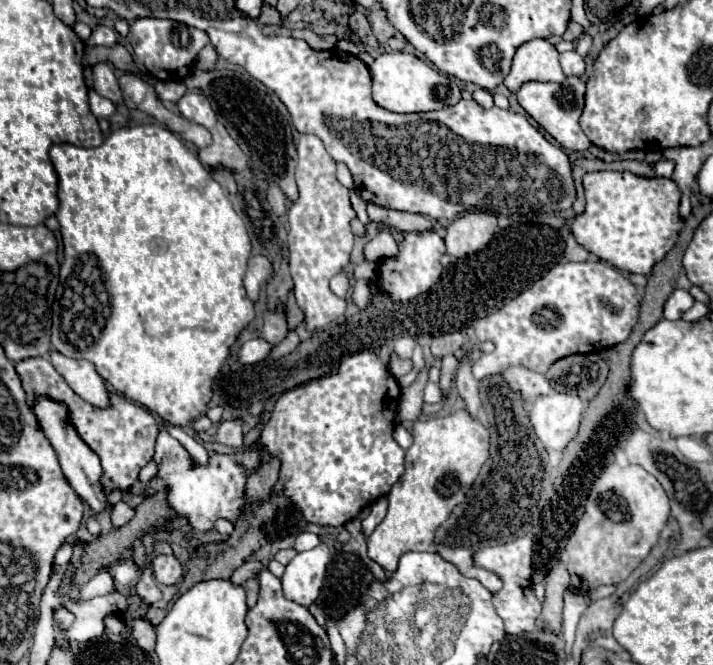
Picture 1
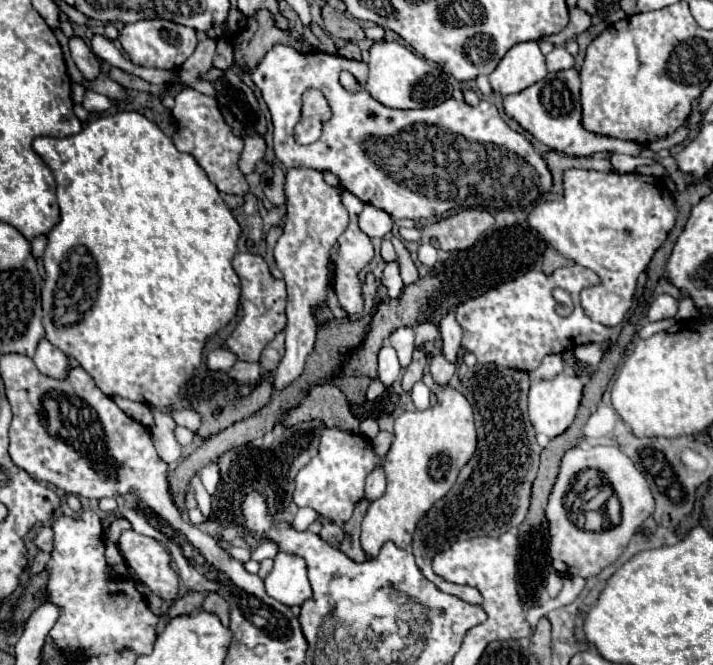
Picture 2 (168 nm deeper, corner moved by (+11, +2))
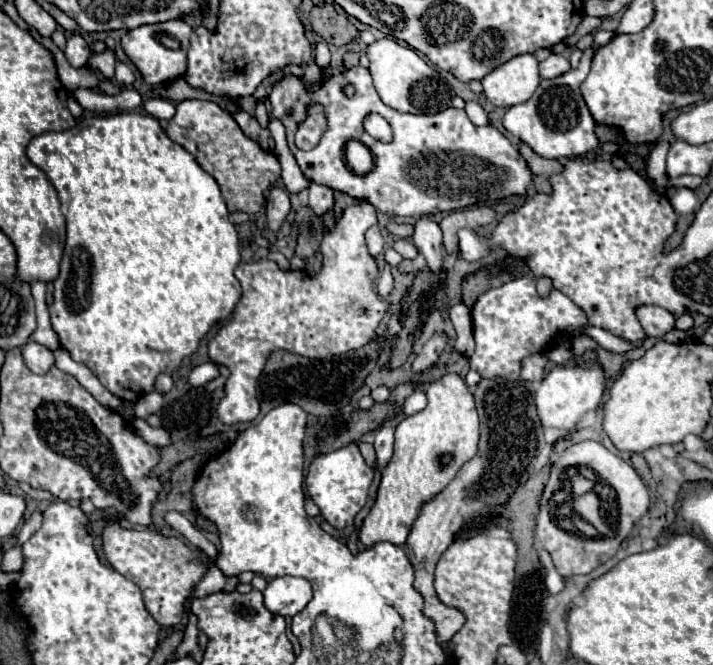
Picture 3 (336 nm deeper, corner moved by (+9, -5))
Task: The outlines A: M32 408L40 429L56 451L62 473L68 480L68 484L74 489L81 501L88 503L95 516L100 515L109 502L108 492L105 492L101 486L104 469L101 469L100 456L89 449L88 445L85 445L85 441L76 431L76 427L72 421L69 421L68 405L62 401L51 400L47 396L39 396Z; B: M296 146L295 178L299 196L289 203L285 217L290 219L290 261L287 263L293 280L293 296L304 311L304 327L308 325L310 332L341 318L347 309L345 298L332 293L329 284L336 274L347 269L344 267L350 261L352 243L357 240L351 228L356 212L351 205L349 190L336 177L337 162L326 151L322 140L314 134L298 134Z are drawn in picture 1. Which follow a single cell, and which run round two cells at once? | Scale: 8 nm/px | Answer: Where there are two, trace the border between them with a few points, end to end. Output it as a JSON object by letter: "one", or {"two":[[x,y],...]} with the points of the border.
{"A":"one","B":"one"}

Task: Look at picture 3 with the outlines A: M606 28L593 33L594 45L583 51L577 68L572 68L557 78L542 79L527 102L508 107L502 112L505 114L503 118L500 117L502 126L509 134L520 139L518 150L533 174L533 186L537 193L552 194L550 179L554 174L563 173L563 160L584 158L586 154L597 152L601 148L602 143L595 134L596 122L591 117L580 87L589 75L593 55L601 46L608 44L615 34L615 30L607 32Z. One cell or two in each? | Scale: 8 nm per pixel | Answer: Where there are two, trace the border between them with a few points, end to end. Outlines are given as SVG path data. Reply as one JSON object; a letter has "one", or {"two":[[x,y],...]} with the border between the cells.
{"A":{"two":[[521,143],[526,143],[544,157],[557,158],[562,161]]}}

